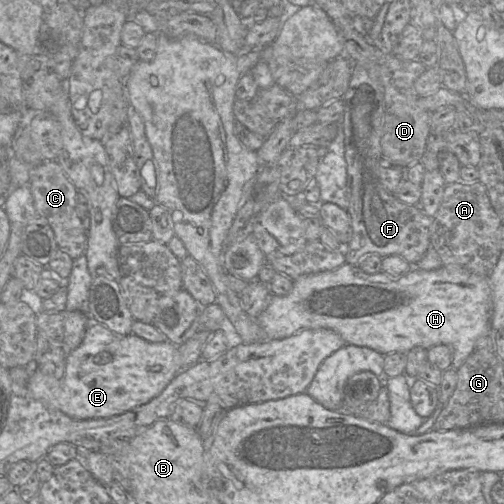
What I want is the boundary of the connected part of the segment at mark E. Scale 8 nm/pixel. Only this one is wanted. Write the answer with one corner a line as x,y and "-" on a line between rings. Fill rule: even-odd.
90,320
90,325
87,327
85,336
82,343
70,352
65,358
65,373
61,379
56,379
52,376
42,373
38,368
34,370
33,374
29,378
26,385
26,397
32,398
34,400
40,401
45,404
48,408
56,409
67,416
77,419
77,420
87,420
87,419
102,419
110,418
116,415
123,414
125,412
131,411
141,405
150,402
153,398
158,396
166,386
175,378
175,376
181,371
180,369
180,358
177,350
177,346
170,341
152,343
148,342
137,335
120,335
100,323
93,323

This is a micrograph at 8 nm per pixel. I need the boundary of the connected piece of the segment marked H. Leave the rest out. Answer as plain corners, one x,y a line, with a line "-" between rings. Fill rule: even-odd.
344,263
333,270
300,275
293,280
287,295
268,298
266,308
256,320
264,331
265,340
284,339
305,329
326,328
339,334
346,344
368,347
383,355
407,353
416,346
429,349
444,344
452,349
450,368
458,370
474,352
476,341
492,332
492,290
488,278
456,264
429,271
412,267
400,277
390,277
383,271
368,274
358,265

